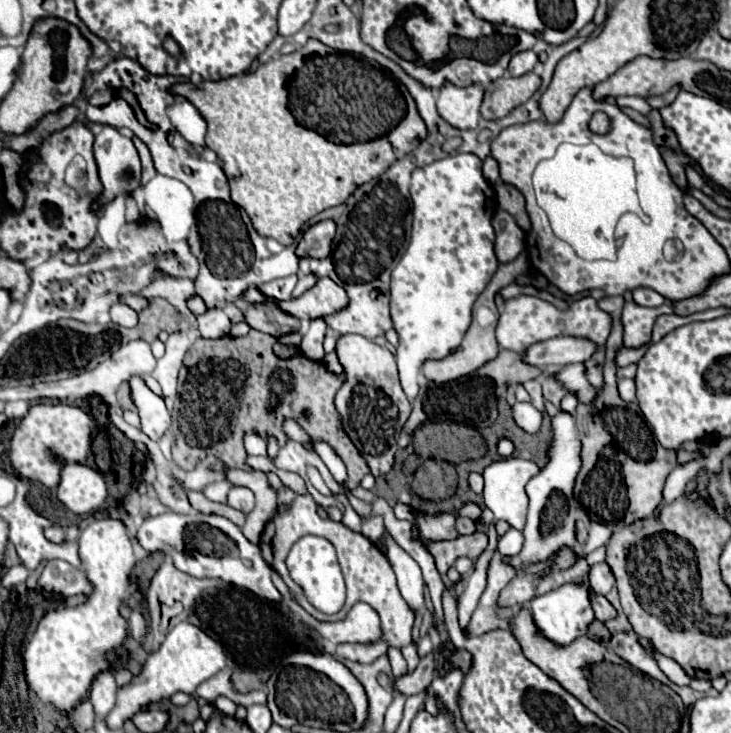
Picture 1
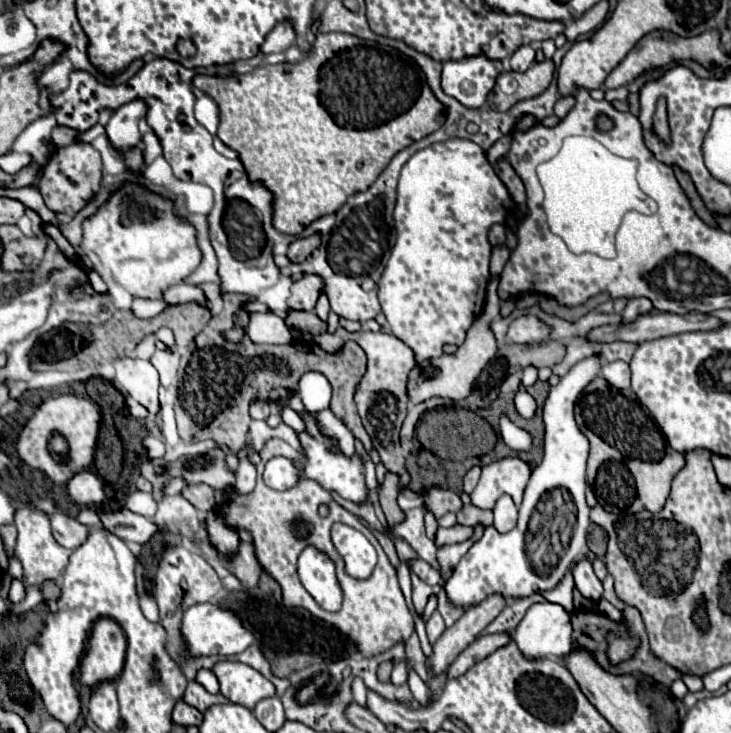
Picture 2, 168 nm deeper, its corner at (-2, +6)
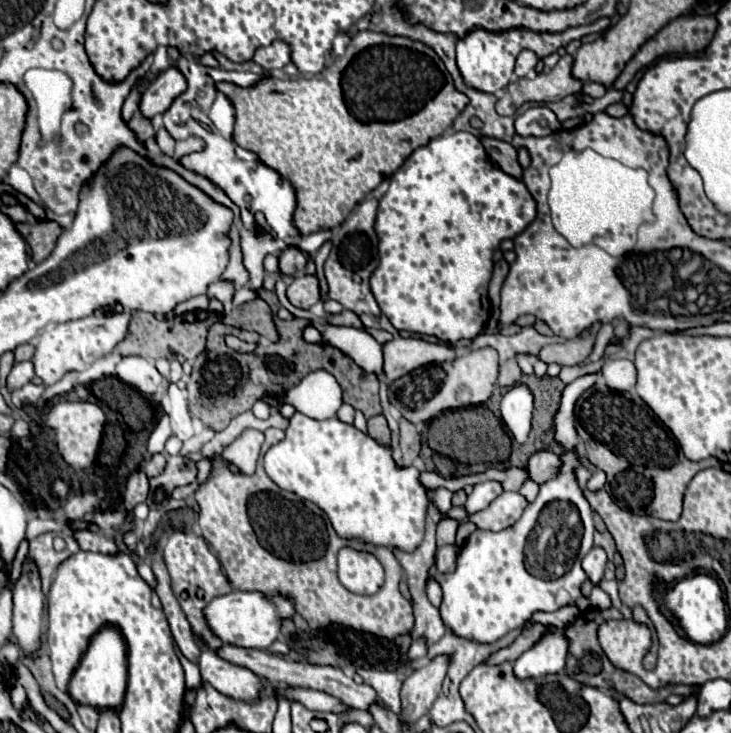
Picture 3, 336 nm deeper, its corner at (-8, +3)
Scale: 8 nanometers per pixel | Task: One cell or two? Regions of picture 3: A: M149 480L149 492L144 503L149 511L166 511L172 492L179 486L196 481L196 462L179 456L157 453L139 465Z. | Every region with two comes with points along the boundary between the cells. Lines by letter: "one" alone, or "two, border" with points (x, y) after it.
A: two, border (166, 456), (164, 469), (149, 478)

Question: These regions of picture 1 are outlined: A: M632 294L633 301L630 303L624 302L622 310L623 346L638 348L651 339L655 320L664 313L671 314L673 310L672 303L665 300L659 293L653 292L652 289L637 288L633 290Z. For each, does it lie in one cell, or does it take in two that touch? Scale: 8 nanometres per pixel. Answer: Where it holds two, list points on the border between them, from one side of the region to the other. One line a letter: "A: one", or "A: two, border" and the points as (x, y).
A: two, border (633, 300), (643, 307), (655, 307), (666, 301)

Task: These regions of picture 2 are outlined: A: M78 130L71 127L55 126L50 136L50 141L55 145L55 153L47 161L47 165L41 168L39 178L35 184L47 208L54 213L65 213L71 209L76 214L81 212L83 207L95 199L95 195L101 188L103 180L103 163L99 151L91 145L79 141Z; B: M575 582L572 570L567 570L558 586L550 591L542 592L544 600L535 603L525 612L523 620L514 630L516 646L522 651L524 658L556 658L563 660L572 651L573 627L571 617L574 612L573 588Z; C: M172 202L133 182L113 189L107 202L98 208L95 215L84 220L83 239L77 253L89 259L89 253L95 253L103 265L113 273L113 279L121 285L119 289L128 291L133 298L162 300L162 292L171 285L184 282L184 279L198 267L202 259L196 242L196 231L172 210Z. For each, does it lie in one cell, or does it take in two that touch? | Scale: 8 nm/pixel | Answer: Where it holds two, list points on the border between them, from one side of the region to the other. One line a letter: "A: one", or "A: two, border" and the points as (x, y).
A: one
B: two, border (544, 600), (558, 602), (572, 613)
C: one

